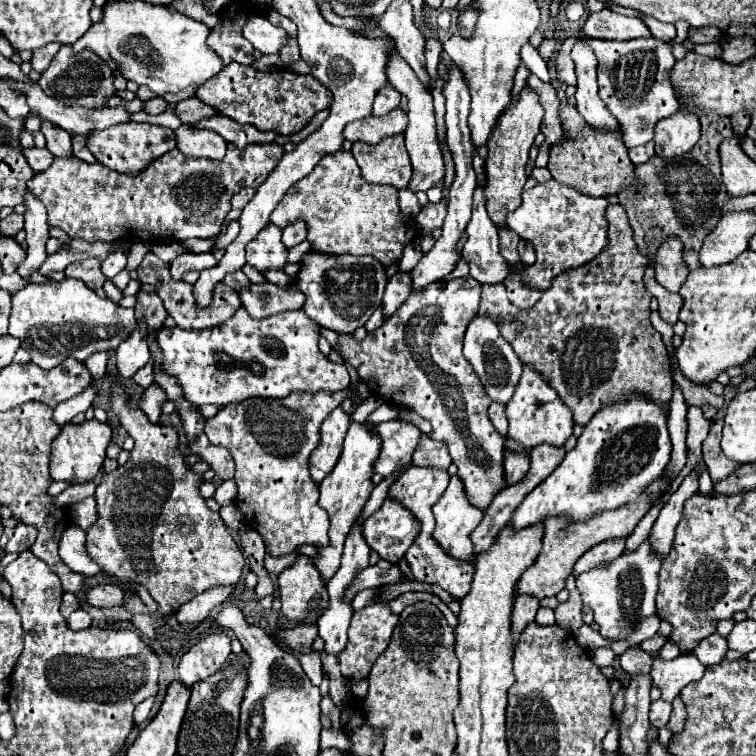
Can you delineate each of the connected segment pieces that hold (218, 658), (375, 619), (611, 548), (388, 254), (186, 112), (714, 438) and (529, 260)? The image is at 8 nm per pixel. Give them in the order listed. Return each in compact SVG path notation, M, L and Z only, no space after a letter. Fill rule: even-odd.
M223 632L199 640L179 662L179 680L191 688L195 682L215 674L231 654L231 638Z
M371 604L365 606L363 610L357 610L351 618L351 626L349 626L349 642L347 648L343 650L343 654L339 656L339 666L341 666L341 674L343 678L347 678L349 682L357 684L359 680L367 678L371 672L371 666L375 664L375 660L379 658L379 654L385 652L385 648L389 646L391 640L391 632L397 624L397 614L393 614L389 610L389 606L383 604Z
M619 538L619 542L601 542L599 546L593 546L575 564L573 576L577 578L579 574L583 574L587 570L593 570L593 568L599 568L599 566L605 566L605 564L613 562L617 556L623 554L623 548L625 548L625 538Z
M345 150L319 160L319 166L291 186L271 214L271 222L279 228L285 228L295 220L307 224L307 242L313 252L337 256L369 254L385 268L397 264L403 256L403 248L419 236L415 220L399 210L397 190L393 186L363 182L353 154Z
M196 96L179 101L175 112L183 124L192 124L217 114L213 108L201 102Z
M715 420L711 424L711 430L709 430L709 436L707 440L703 442L703 460L707 464L707 470L713 478L713 482L719 482L723 478L727 478L733 470L735 470L735 464L733 460L729 460L721 446L719 446L719 440L721 440L721 428L723 428L723 420Z
M521 240L517 250L519 250L519 256L521 256L521 262L523 262L523 264L531 266L531 264L535 262L535 250L533 250L531 242L527 242L527 240Z

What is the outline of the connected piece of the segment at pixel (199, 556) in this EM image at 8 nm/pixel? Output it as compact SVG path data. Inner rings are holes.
M121 386L113 388L111 408L115 414L119 414L121 426L135 440L135 446L131 450L131 458L113 472L103 474L97 486L97 520L87 530L87 552L99 564L101 572L115 582L143 584L151 598L159 604L159 616L171 616L181 604L193 600L197 594L209 588L237 584L245 566L245 558L219 512L209 510L205 498L199 494L199 486L205 480L201 474L191 470L191 466L185 462L185 456L179 452L177 430L173 426L161 428L151 424L147 416L137 406L133 406L129 396L125 396L125 388Z

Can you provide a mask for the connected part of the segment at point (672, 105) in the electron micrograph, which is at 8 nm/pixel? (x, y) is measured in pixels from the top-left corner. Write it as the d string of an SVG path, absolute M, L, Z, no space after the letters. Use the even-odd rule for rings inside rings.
M589 38L587 42L591 42L591 48L599 60L597 78L601 100L619 122L623 144L627 148L647 144L653 140L655 124L679 110L679 102L669 80L669 72L675 64L671 46L657 38L637 38L627 42L603 42Z

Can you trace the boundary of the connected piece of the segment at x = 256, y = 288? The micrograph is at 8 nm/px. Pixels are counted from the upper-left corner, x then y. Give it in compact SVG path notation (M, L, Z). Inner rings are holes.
M297 282L287 286L249 284L249 288L241 288L237 294L253 318L267 318L287 310L301 310L305 304L305 294L299 290Z

